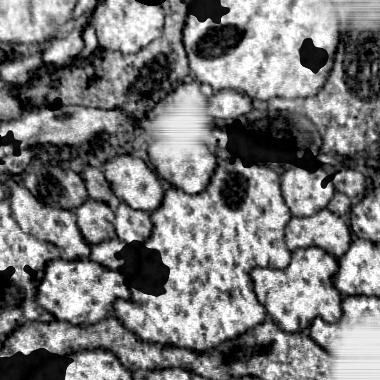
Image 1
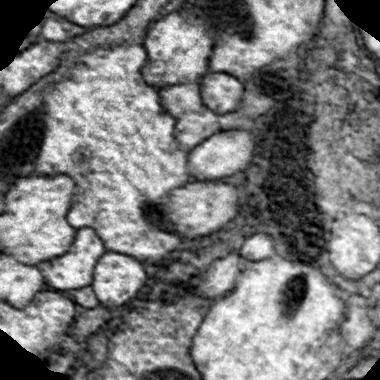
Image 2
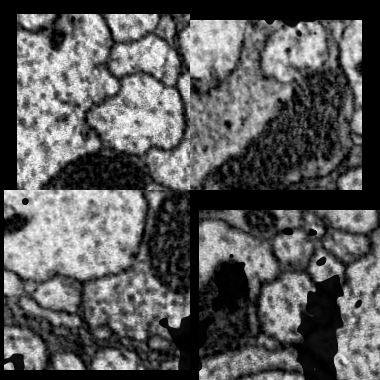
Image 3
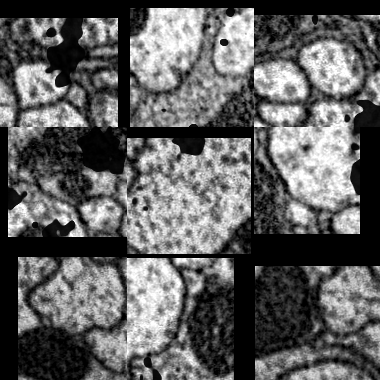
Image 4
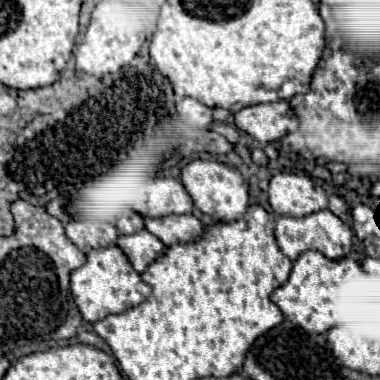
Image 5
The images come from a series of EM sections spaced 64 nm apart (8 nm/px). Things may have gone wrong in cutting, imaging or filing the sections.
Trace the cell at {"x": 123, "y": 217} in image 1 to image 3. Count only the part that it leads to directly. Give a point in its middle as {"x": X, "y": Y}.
{"x": 348, "y": 247}

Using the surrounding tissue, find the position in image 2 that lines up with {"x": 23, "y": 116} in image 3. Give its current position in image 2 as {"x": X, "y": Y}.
{"x": 107, "y": 131}

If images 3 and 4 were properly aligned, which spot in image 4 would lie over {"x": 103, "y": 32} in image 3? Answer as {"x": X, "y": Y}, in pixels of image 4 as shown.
{"x": 14, "y": 98}

